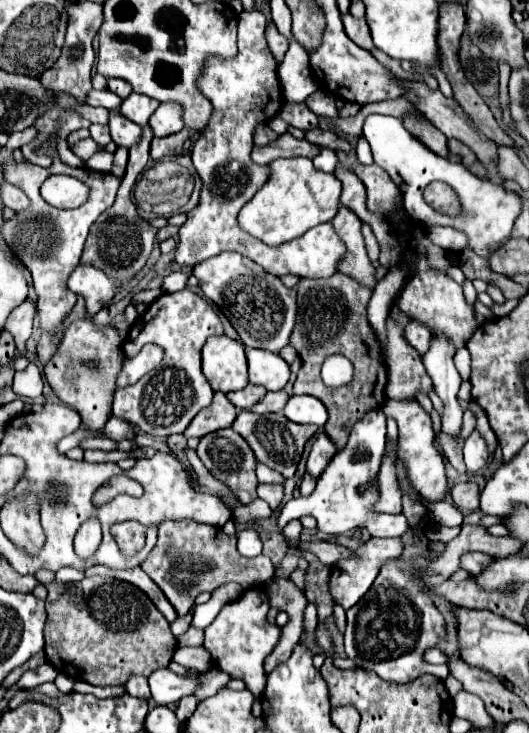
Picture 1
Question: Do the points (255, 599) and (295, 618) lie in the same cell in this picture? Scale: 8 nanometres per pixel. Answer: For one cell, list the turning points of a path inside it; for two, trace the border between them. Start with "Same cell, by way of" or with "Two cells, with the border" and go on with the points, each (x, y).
Two cells, with the border (264, 585), (271, 608)

